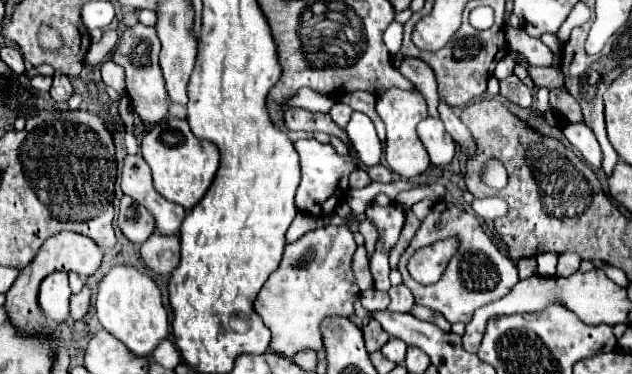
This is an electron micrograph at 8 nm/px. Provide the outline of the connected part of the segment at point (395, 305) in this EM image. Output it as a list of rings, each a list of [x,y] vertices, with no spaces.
[[[403,284],[401,286],[391,286],[389,296],[391,296],[391,304],[389,304],[391,312],[411,312],[413,306],[415,306],[411,292]]]

